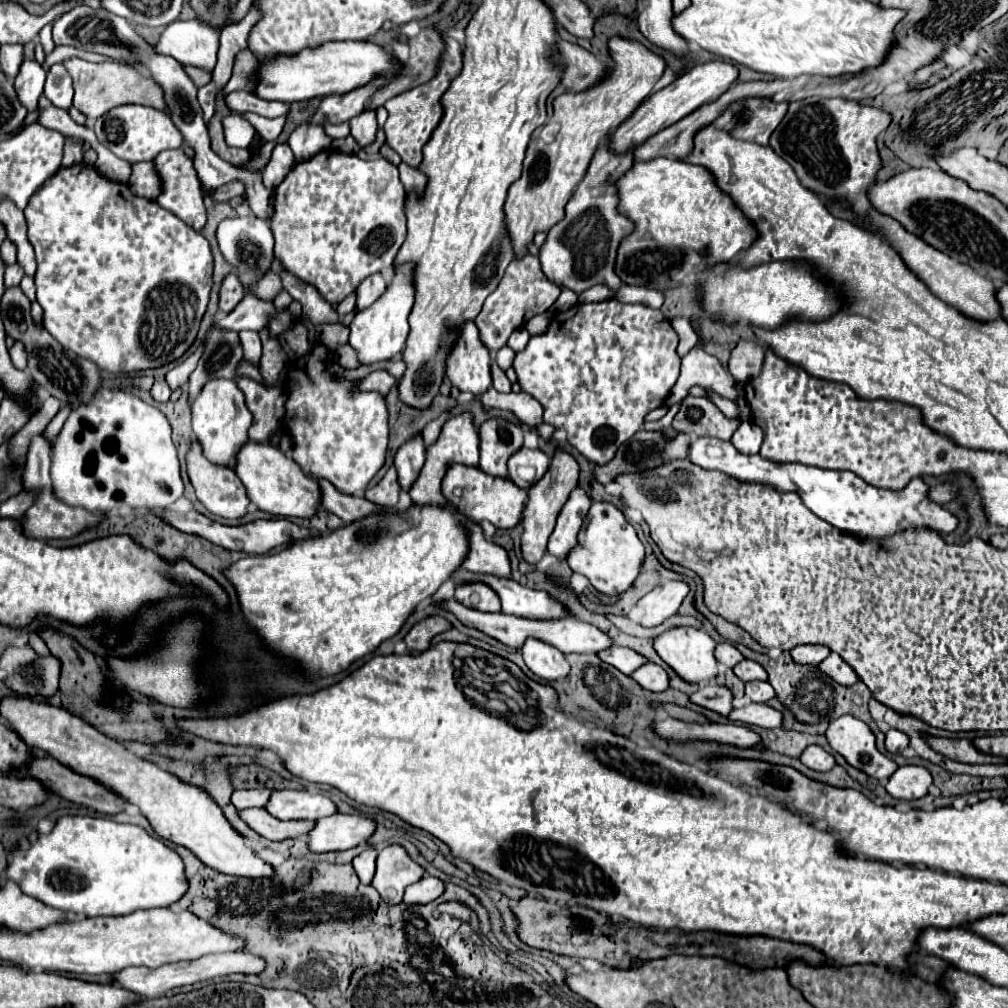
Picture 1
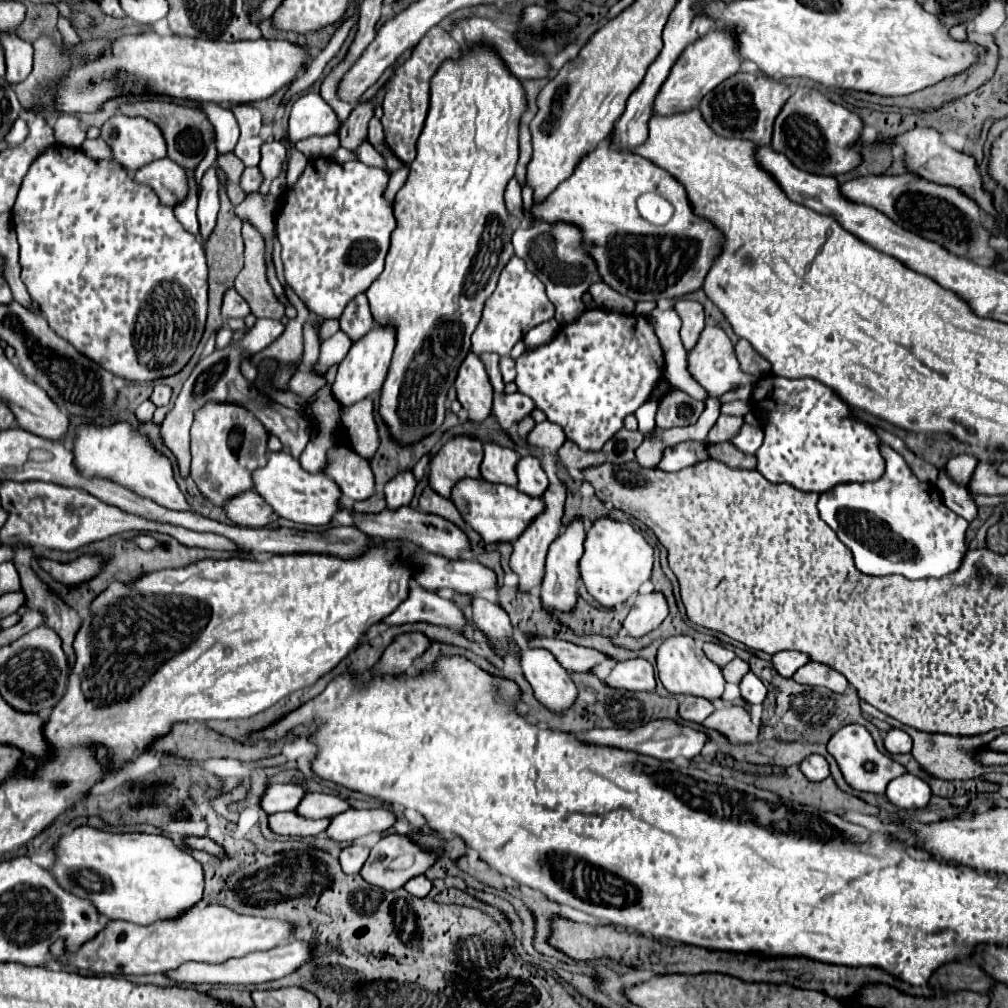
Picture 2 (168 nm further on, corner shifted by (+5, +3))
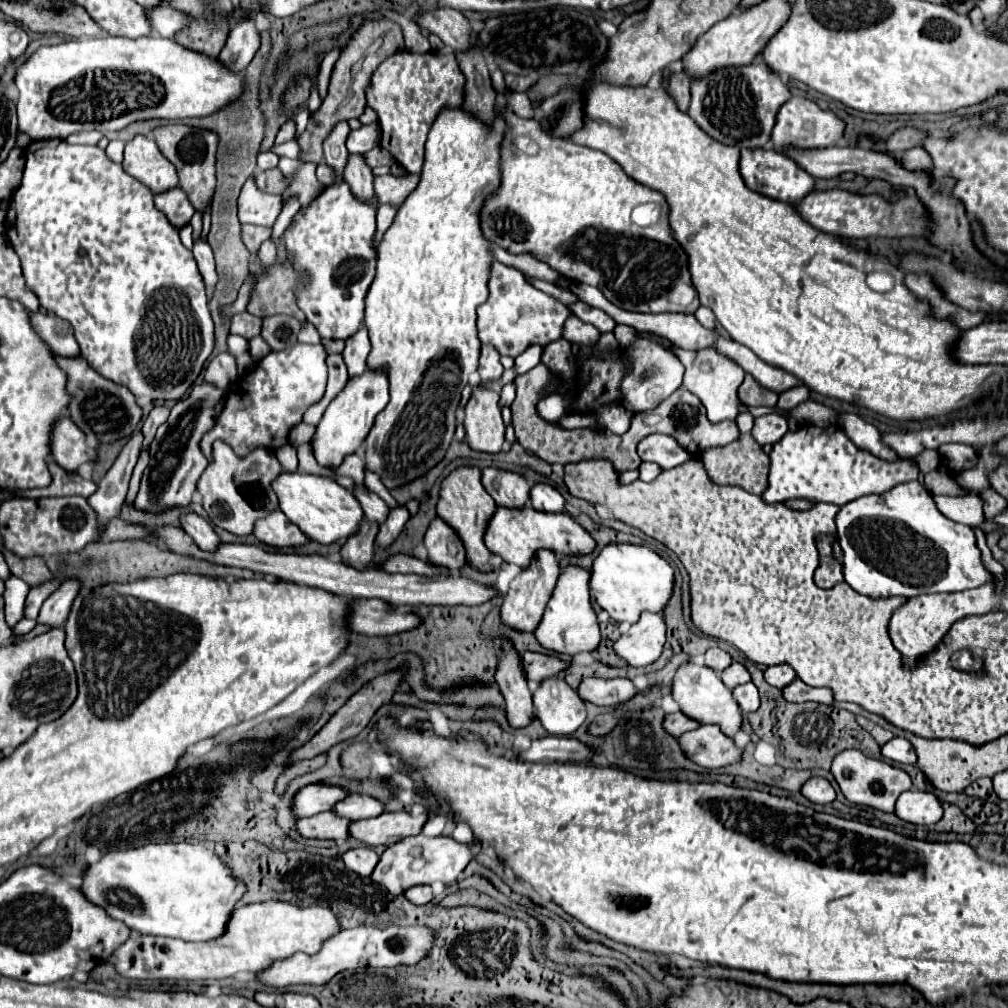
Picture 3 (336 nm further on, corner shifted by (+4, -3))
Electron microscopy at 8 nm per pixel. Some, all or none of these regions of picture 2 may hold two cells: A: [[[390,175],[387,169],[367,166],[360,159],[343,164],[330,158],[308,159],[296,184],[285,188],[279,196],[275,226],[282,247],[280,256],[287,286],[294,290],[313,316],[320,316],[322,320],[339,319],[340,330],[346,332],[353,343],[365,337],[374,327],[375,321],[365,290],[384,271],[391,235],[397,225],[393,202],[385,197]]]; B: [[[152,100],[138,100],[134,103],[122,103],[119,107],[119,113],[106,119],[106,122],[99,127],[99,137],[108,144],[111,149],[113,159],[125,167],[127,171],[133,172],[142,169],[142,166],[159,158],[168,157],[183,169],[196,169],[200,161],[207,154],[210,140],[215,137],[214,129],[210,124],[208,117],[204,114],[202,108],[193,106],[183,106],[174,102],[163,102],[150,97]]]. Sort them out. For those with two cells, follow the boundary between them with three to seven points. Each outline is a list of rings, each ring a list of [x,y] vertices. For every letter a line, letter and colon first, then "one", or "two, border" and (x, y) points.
A: two, border (364, 292), (358, 293), (345, 306), (339, 319)
B: two, border (119, 113), (130, 116), (142, 115), (149, 118), (159, 128), (163, 136), (167, 156)

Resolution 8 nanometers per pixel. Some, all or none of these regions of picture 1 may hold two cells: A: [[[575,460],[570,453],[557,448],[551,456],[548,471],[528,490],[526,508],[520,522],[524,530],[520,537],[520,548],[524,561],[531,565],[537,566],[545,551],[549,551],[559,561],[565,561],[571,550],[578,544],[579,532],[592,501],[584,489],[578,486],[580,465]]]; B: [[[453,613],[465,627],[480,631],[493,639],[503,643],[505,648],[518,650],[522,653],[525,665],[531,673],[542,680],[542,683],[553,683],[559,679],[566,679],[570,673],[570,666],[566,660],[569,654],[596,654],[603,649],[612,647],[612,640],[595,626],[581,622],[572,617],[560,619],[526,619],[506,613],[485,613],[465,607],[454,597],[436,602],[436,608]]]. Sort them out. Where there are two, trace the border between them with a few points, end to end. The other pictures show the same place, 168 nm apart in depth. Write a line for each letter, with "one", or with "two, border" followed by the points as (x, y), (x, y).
A: two, border (578, 486), (568, 496), (558, 512), (552, 533), (547, 539), (546, 550)
B: two, border (520, 650), (522, 644), (531, 637), (555, 646), (565, 656)

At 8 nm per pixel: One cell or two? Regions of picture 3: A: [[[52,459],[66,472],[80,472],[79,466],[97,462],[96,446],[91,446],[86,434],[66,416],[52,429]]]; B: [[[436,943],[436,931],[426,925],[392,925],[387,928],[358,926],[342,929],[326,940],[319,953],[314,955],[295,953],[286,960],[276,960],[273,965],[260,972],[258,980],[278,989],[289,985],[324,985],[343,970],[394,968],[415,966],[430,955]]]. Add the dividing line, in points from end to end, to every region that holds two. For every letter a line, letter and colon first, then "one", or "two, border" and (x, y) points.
A: one
B: one

